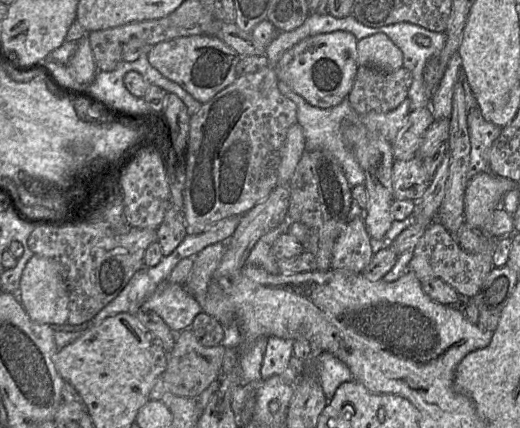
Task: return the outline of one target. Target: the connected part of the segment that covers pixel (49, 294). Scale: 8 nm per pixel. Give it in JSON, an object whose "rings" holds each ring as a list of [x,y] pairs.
{"rings":[[[34,254],[22,272],[18,299],[35,323],[66,324],[69,316],[69,296],[66,286],[66,271],[63,266],[53,259]]]}

